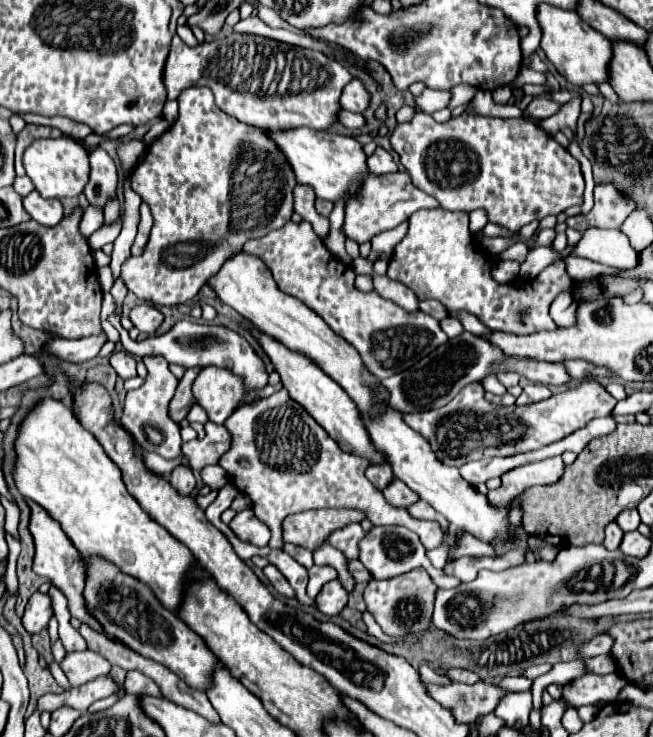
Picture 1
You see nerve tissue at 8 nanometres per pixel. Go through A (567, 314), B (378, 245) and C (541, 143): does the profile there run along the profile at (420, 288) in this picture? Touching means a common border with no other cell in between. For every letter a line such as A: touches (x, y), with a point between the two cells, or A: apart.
A: touches (552, 303)
B: touches (400, 241)
C: touches (454, 210)

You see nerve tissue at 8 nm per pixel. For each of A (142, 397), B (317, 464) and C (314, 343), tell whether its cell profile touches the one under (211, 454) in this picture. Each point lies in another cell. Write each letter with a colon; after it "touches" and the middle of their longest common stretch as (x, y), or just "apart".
A: touches (182, 451)
B: touches (224, 453)
C: apart

